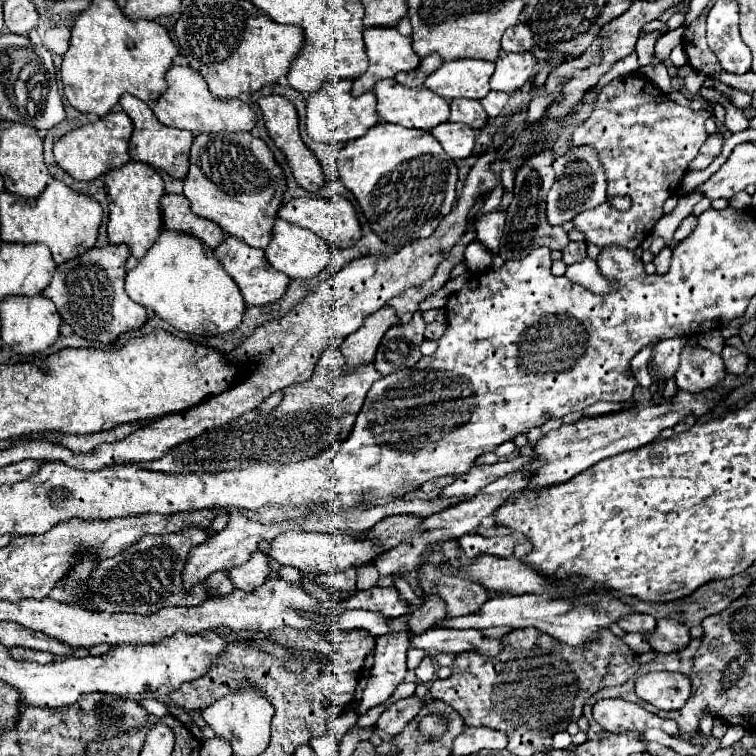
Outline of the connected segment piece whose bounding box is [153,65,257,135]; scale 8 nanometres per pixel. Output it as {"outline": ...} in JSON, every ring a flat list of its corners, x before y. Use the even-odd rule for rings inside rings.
{"outline":[[173,65,167,71,167,85,169,85,167,91,153,105,153,113,167,127,185,129,197,135,197,133,217,133,217,131,227,131,227,133,251,131,257,123,257,115,245,101,215,97,207,89,205,79,191,67]]}

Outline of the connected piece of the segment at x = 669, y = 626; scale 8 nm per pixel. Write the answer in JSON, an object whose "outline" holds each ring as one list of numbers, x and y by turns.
{"outline":[[659,619,657,629,651,635,647,635,647,639,651,643,651,649,655,649,657,653,675,653,689,645,691,635,689,627,685,627,683,623]]}

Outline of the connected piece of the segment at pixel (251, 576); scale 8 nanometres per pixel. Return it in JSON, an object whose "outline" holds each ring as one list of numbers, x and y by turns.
{"outline":[[253,551,253,555,249,557,247,563,243,563,239,567,233,567,229,571,229,579,231,579,235,589,255,591,257,587,261,587,261,583,265,583,269,571,271,571,269,559,265,559,265,553]]}

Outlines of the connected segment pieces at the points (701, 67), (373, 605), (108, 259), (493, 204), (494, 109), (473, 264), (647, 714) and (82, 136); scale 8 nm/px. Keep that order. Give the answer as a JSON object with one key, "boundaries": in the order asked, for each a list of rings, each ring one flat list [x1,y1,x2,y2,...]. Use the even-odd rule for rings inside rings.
{"boundaries":[[[709,7,683,33,683,49,689,57,689,65,695,71,705,73,705,75,719,69,719,61,715,59,715,55,711,55,711,51,705,43,705,17,707,17,707,11,709,11]],[[373,587,367,591,357,591,353,597,337,605,337,611,333,615,339,615,343,611,351,609,365,609,365,611,377,611,387,619,401,617,409,611,409,605,399,601,399,593,395,587]],[[107,245,103,249,89,249,85,255,63,263,57,267,57,273,51,285,43,291,49,297,59,315,73,331,89,341,111,345,119,339,121,333,135,331,147,321,145,307,133,303,125,293,125,261,131,251,125,245]],[[501,181,495,185,495,191,491,191,491,195,489,195,489,197,491,197,491,201,489,201,489,203,485,203,481,211,493,211,493,209,497,209,497,207,499,207,501,197,503,197,503,185,501,185]],[[491,91,491,93,481,101,481,105,483,105,483,109,487,111,489,117,497,117,497,115,503,111,507,99,509,99,509,93,497,93,497,91]],[[469,243,467,249,465,249,465,261,467,261,467,267,473,275,479,275,481,271,485,269,491,269,491,261,493,261,493,255,491,251,487,251,487,247,483,247,483,243]],[[601,699,593,707,595,721,610,733,621,731,642,732,641,727,659,727,667,734,677,737,677,725,671,719,661,719,659,715,643,709,637,703,623,699]],[[123,111,109,113,101,117,97,123,87,123,85,127,73,129,67,135,63,135,53,149,55,163,77,181,93,181,95,177,119,169,129,161,127,143,131,133,133,133,133,123,129,115,125,115]]]}

